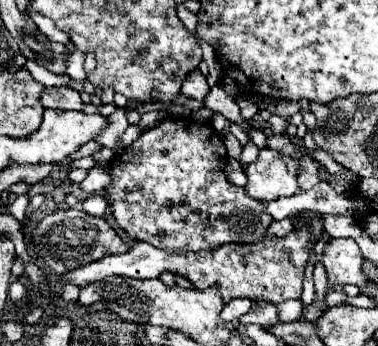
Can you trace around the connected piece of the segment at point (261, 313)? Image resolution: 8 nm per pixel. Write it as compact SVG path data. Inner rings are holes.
M254 302L254 308L251 308L244 318L240 318L240 323L243 325L260 323L260 326L266 330L274 326L276 322L278 322L276 306L266 304L266 302Z

